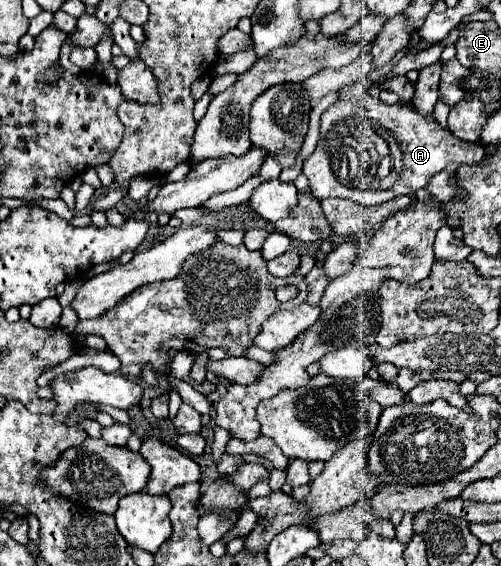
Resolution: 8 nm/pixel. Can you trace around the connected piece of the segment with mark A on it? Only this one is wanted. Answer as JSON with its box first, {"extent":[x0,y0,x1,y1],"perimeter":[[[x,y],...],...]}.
{"extent":[303,96,483,206],"perimeter":[[[363,96],[361,100],[339,100],[321,114],[321,138],[315,152],[305,160],[303,174],[309,178],[311,194],[315,198],[349,198],[365,206],[375,206],[387,202],[395,196],[411,196],[421,188],[427,188],[431,178],[441,172],[447,164],[477,164],[483,158],[483,146],[479,142],[469,144],[449,130],[441,128],[435,120],[427,122],[423,116],[415,114],[409,106],[403,104],[383,104],[379,98]]]}

